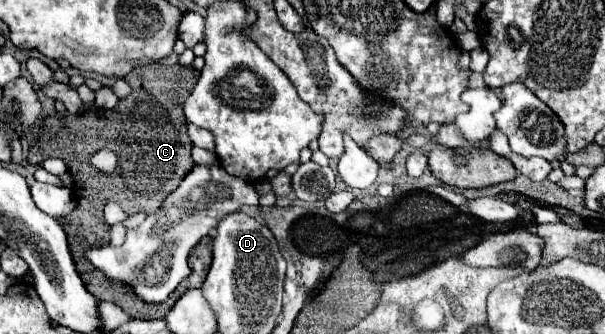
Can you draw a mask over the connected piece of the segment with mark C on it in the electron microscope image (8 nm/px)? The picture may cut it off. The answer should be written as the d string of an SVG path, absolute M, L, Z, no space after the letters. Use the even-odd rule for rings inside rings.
M151 62L147 66L137 66L131 74L125 76L125 80L131 86L131 94L123 100L119 100L119 104L113 110L103 110L103 112L89 112L89 114L77 114L71 116L67 114L65 118L53 114L49 118L45 118L43 122L43 132L37 138L37 142L33 144L33 148L27 154L27 162L33 166L39 166L45 158L61 158L69 172L73 174L75 180L75 196L77 196L77 206L73 210L71 216L63 218L63 224L69 226L83 226L89 228L91 232L97 234L101 244L109 242L109 232L107 230L99 230L99 212L103 210L105 202L115 200L117 204L121 204L121 208L125 210L125 214L137 214L137 212L145 212L145 214L153 214L165 200L165 196L175 190L179 186L179 182L187 176L187 172L193 168L193 158L191 158L191 140L187 136L187 120L183 114L183 102L185 98L191 94L193 86L197 84L199 72L189 68L189 66L161 66L157 62ZM99 148L111 148L117 156L119 156L119 166L113 174L101 174L99 170L95 170L87 158L97 152Z

